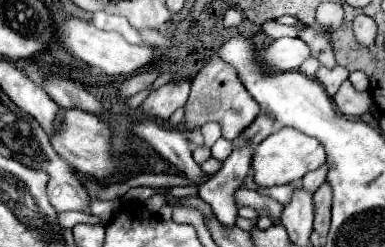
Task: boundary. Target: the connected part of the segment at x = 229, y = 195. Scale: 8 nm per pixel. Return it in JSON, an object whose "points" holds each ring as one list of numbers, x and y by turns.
{"points":[[250,143,236,147,224,161,222,169,198,187,198,195,212,207,216,219,224,227,234,227,238,217,238,205,234,199,236,189,252,167,254,149]]}

